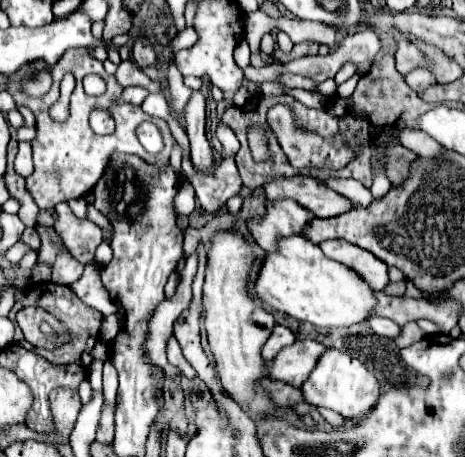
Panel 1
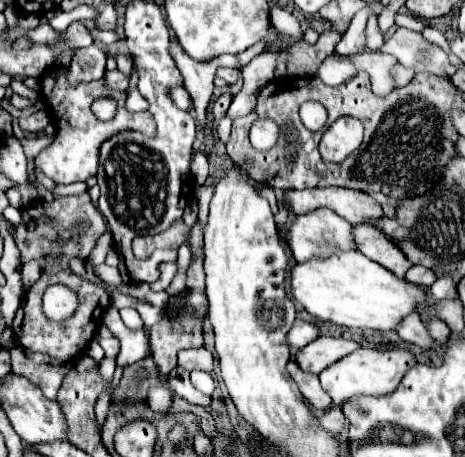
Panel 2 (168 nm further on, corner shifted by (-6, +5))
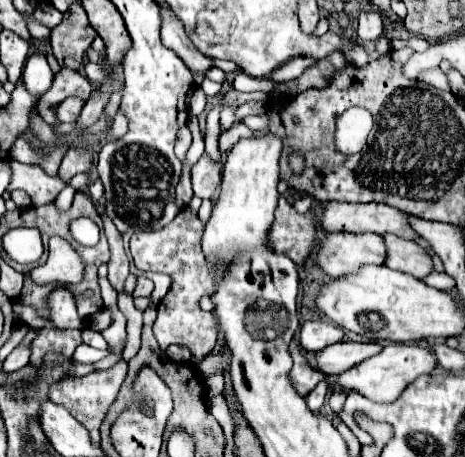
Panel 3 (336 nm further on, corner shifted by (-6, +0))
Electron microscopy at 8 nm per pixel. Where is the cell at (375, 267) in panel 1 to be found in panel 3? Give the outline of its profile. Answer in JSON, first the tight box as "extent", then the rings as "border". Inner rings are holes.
{"extent":[382,234,432,278],"border":[[[382,234],[386,244],[386,260],[384,264],[392,270],[400,270],[412,274],[414,278],[424,278],[432,272],[432,260],[424,248],[416,242],[400,238],[396,234]]]}

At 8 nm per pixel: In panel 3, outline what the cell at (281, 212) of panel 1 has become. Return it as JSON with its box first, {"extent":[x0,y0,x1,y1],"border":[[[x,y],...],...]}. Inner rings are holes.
{"extent":[316,232,384,278],"border":[[[328,232],[316,250],[316,266],[324,274],[338,278],[358,270],[362,264],[382,264],[384,254],[384,242],[380,234]]]}

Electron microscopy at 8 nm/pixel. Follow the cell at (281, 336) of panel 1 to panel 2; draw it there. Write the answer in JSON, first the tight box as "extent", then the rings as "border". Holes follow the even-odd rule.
{"extent":[288,319,320,349],"border":[[[296,319],[294,327],[288,333],[288,343],[290,343],[290,347],[302,349],[302,347],[306,347],[310,341],[314,341],[318,337],[320,337],[320,327],[318,325],[302,321],[302,319]]]}

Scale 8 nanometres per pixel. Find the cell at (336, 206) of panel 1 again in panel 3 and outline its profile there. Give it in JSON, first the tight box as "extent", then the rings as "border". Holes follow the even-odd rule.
{"extent":[320,202,416,240],"border":[[[326,202],[322,208],[320,224],[328,232],[390,232],[408,240],[416,234],[408,224],[408,214],[404,214],[398,208],[390,208],[386,204],[376,202]]]}

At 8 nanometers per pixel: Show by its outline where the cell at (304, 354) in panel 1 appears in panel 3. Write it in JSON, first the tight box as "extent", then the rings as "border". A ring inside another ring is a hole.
{"extent":[310,342,382,376],"border":[[[338,342],[338,344],[326,346],[324,350],[316,352],[310,362],[318,372],[330,376],[330,374],[340,374],[340,372],[356,366],[358,362],[378,354],[378,350],[382,350],[382,346],[376,342],[370,342],[370,344]]]}

